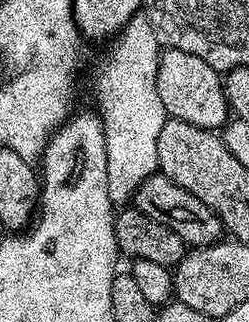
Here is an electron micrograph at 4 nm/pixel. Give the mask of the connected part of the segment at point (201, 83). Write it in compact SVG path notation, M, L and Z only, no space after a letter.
M164 49L161 52L156 86L158 99L162 99L162 107L168 117L213 131L223 130L230 120L230 106L221 74L210 67L210 63L198 59L198 55L190 55L190 51Z

